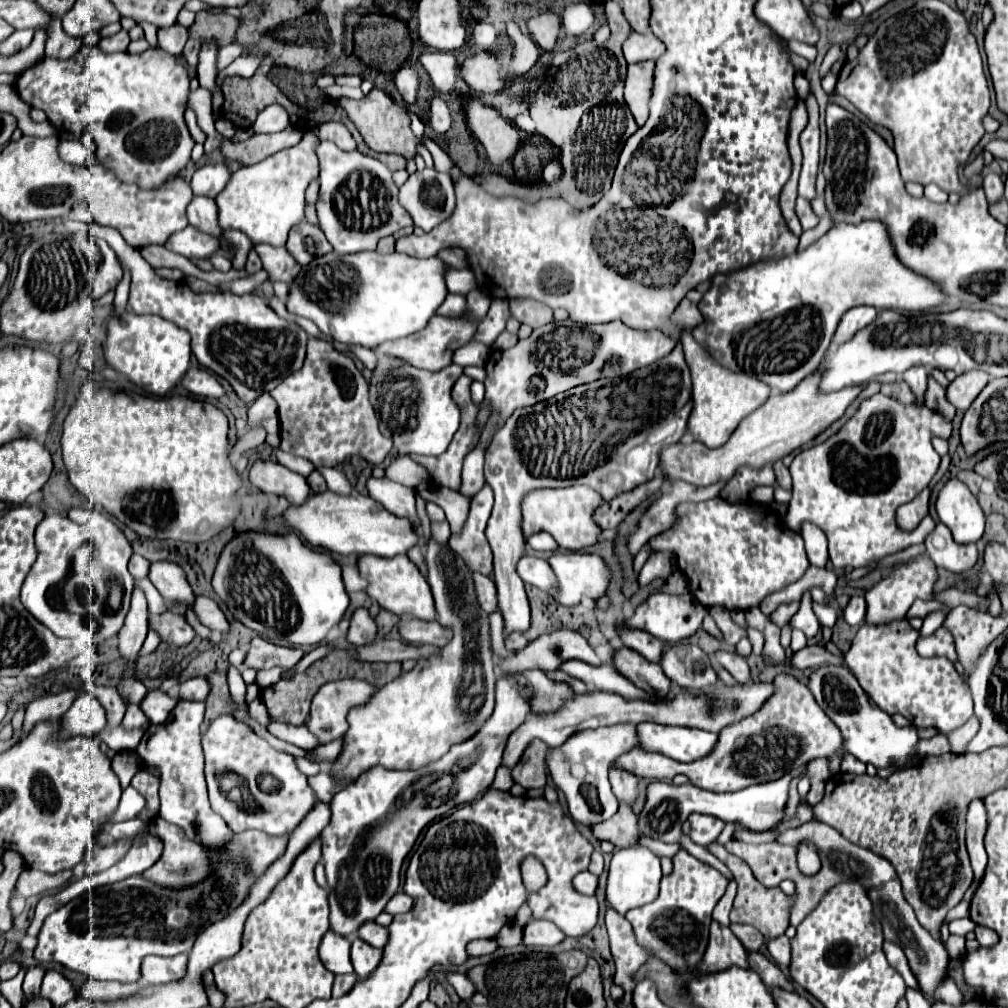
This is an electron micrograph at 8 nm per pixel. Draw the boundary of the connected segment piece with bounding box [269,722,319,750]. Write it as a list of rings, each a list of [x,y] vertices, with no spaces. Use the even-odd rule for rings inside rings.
[[[271,722],[269,732],[285,742],[291,742],[291,744],[303,748],[303,750],[311,750],[311,748],[319,746],[319,742],[315,742],[313,734],[309,734],[309,730],[303,724],[293,726],[293,724],[285,724],[285,722]]]

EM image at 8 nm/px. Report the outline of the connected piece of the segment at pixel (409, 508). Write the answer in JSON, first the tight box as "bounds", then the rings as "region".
{"bounds":[367,476,419,524],"region":[[[371,476],[367,480],[367,490],[373,500],[383,504],[395,516],[405,516],[405,518],[411,518],[413,524],[419,524],[419,518],[415,514],[415,490],[413,488],[397,484],[385,476],[383,478]]]}

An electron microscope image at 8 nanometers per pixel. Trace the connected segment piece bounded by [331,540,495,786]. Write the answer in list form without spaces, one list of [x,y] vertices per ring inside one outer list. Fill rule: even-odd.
[[[435,540],[427,542],[425,560],[437,620],[453,628],[453,640],[441,650],[441,656],[419,660],[413,670],[375,690],[369,702],[351,708],[341,754],[333,762],[335,766],[331,766],[331,778],[339,786],[377,764],[389,770],[419,770],[439,760],[453,744],[461,744],[471,734],[477,734],[493,712],[495,676],[489,620],[479,610],[471,570],[449,546],[441,546]],[[467,686],[475,686],[475,696],[469,694]]]

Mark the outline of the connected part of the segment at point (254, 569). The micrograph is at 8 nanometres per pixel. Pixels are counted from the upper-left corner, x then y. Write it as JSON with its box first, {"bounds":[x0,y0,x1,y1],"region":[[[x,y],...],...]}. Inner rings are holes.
{"bounds":[211,532,349,646],"region":[[[237,532],[219,554],[211,586],[241,624],[255,630],[261,638],[279,646],[315,646],[323,642],[329,630],[341,620],[349,606],[349,596],[341,580],[339,564],[327,552],[303,544],[301,538],[293,532]]]}

